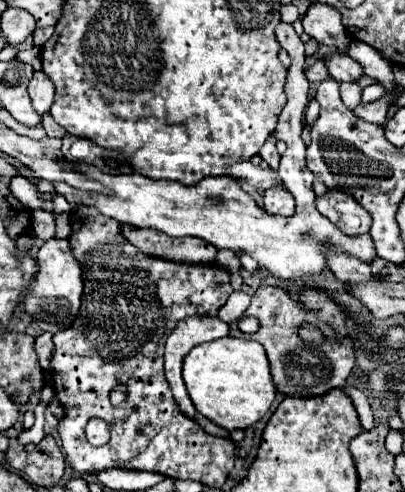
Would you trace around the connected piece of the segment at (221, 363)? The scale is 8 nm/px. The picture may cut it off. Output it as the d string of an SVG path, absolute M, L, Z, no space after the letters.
M217 338L191 348L183 358L183 380L197 412L227 430L247 428L261 420L277 392L269 374L265 348L241 338Z

